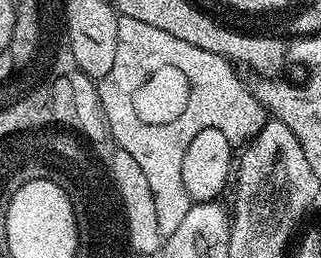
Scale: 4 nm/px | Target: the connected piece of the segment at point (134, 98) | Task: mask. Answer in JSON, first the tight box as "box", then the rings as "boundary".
{"box":[98,16,268,238],"boundary":[[[123,16],[119,19],[116,62],[112,62],[112,70],[108,70],[108,74],[98,84],[98,97],[104,106],[104,114],[108,118],[108,127],[110,128],[113,143],[117,145],[119,149],[127,151],[128,154],[132,156],[132,159],[139,164],[146,181],[149,181],[149,188],[152,189],[152,202],[156,206],[156,230],[160,230],[160,234],[163,238],[170,236],[180,227],[180,222],[188,214],[192,203],[188,190],[184,190],[183,177],[184,150],[188,150],[188,142],[192,142],[192,138],[196,138],[196,134],[200,134],[200,130],[215,128],[224,134],[224,138],[230,140],[231,145],[238,146],[243,142],[253,140],[255,134],[266,124],[268,119],[266,109],[263,108],[262,103],[255,98],[248,84],[245,84],[245,82],[234,73],[234,70],[236,70],[235,65],[231,63],[231,61],[224,59],[223,56],[217,56],[208,50],[200,50],[200,46],[192,46],[189,42],[180,42],[180,38],[172,38],[172,34],[168,34],[164,30],[156,30],[156,26],[148,26],[144,22],[136,22],[136,18],[128,18],[127,16]]]}

